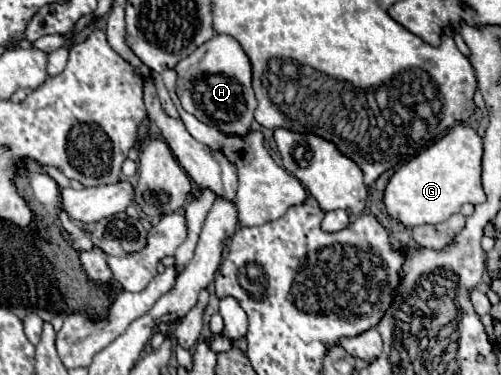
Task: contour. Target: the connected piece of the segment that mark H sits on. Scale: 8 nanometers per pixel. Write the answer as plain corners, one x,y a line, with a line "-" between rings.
216,35
200,45
192,55
176,65
176,93
182,107
206,125
214,125
224,133
248,133
254,121
256,99
252,91
252,65
240,43
230,35

